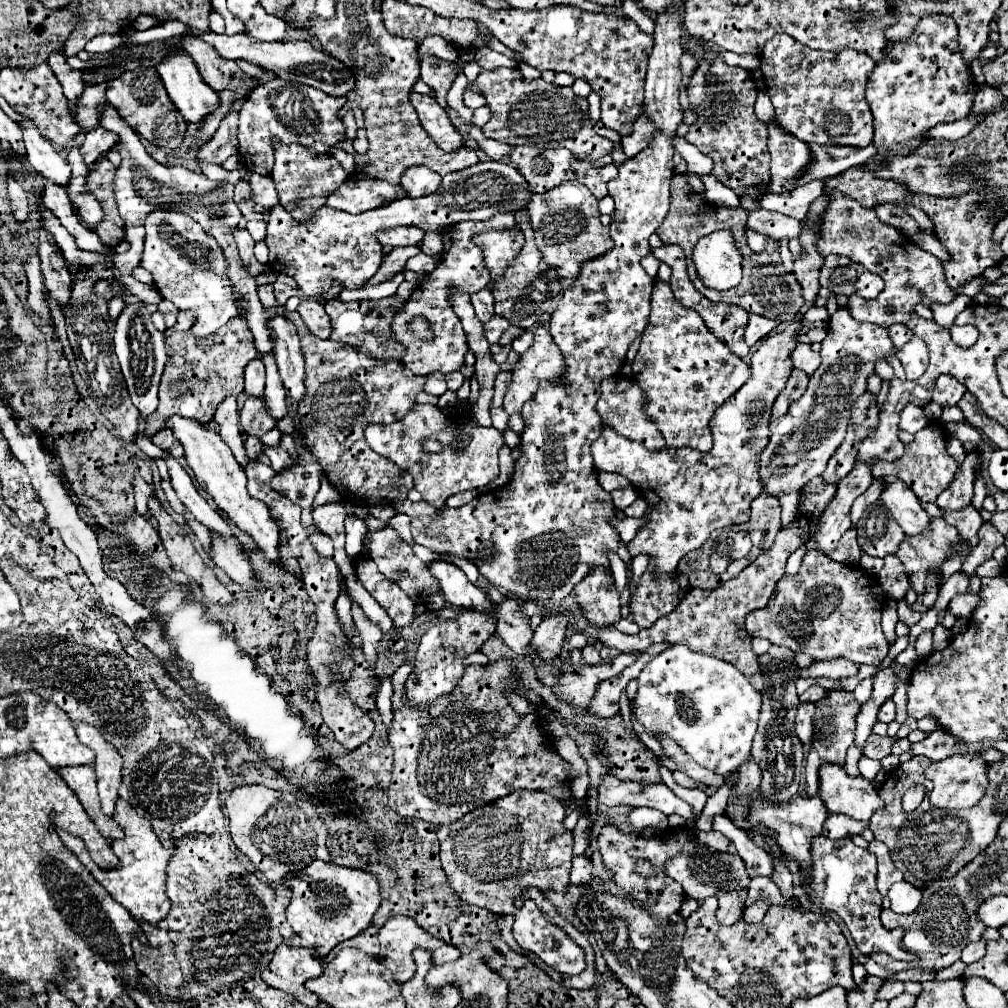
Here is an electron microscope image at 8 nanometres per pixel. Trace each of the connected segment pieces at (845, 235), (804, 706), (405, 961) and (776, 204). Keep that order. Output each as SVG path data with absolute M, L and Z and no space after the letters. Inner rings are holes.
M840 191L828 193L830 203L826 211L820 215L820 239L816 241L818 253L824 257L828 255L846 255L852 261L858 261L864 265L870 273L876 273L884 279L884 291L876 299L864 299L852 295L846 309L856 321L868 321L882 327L890 327L894 323L906 323L914 311L916 303L922 303L930 307L932 303L950 303L956 295L968 295L974 297L980 293L982 285L988 281L984 277L976 277L972 283L966 283L964 289L952 291L944 283L942 275L942 261L932 257L930 253L916 247L906 235L902 235L898 229L890 225L882 225L874 213L874 209L866 209L858 205L858 201L846 197Z
M800 703L796 715L796 733L802 743L812 743L814 735L814 703Z
M404 915L392 917L392 919L384 925L384 927L380 929L380 933L378 933L378 941L380 941L378 959L392 971L392 975L394 975L394 979L396 979L398 983L406 983L406 981L410 981L410 979L414 977L414 957L412 957L412 951L414 951L416 947L430 949L430 951L432 951L432 957L434 957L434 965L444 965L446 961L454 961L454 959L460 957L460 951L458 951L454 945L450 945L450 943L446 943L446 941L430 935L430 933L428 933L426 929L422 929L414 919L404 917Z
M812 181L812 183L806 183L802 187L794 187L792 191L782 193L782 195L766 191L760 199L760 205L764 209L778 211L778 213L784 213L784 215L790 215L790 217L802 221L810 209L810 203L816 197L820 197L822 191L824 191L822 181Z

